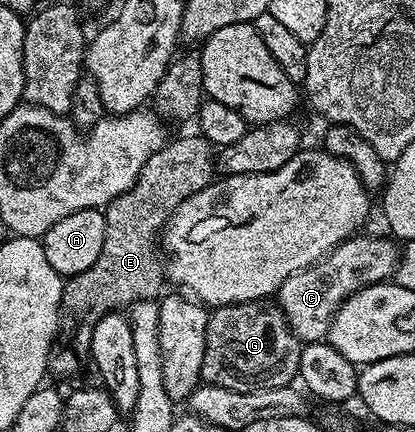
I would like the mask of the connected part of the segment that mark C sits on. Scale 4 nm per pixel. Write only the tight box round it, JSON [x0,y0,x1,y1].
[275,234,399,342]

